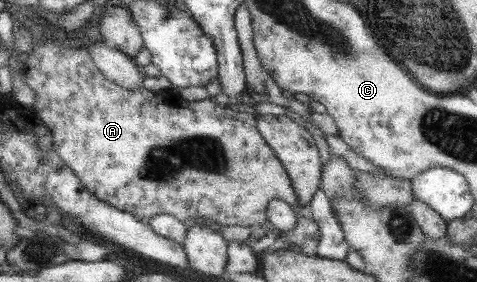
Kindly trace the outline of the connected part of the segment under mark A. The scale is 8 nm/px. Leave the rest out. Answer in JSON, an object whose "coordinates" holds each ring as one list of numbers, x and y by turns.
{"coordinates":[[40,42,32,46,31,52,27,56,24,65,23,82,25,82,35,94,35,102,32,106,32,113,41,120,41,123,51,131,51,148,56,155,73,170,74,176,81,180,81,183,89,189,98,200,106,201,112,208,119,211,128,212,136,218,153,218,158,214,168,214,179,220,181,223,186,222,189,218,202,218,202,220,212,220,221,226,247,226,249,228,257,227,258,224,266,223,266,209,270,200,283,200,294,208,300,208,295,195,294,188,289,175,278,161,277,155,273,149,265,143,261,133,257,131,256,115,250,113,241,113,231,110,228,107,221,106,213,102,211,98,205,100,196,100,196,102,184,102,186,106,176,106,176,102,170,99,170,93,152,94,148,90,140,89,122,89,102,76,93,60,90,60,89,54,84,49,70,46,62,48,49,42]]}

